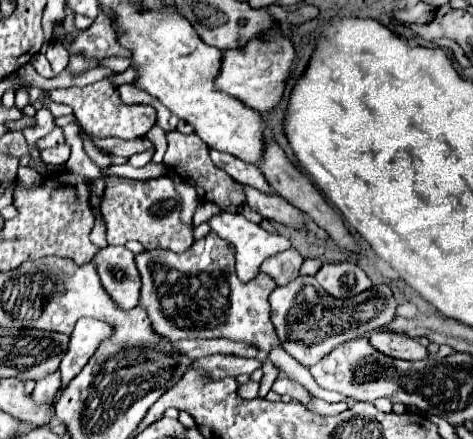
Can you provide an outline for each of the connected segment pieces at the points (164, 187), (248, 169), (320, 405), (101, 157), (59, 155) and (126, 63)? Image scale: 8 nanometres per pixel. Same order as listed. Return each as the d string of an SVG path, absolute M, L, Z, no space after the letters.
M160 176L160 178L150 178L150 180L120 180L114 182L112 186L106 188L104 196L102 196L102 216L106 218L108 224L108 244L126 244L128 240L138 240L146 250L154 250L154 248L164 248L164 250L172 250L172 252L184 252L192 246L194 242L194 226L192 224L182 224L180 222L180 198L178 192L174 188L174 182L168 176Z
M210 150L210 156L212 156L212 162L214 162L218 168L226 170L236 182L240 182L240 184L244 184L244 186L252 186L252 188L256 188L256 190L260 190L260 192L264 192L264 194L274 194L272 186L268 184L268 180L264 178L264 174L260 172L258 166L246 164L246 162L242 162L240 158L236 158L236 156L232 156L232 154L224 154L224 152L214 152L214 150Z
M314 398L314 400L308 404L308 410L318 412L318 414L322 414L322 416L336 416L336 414L344 412L346 408L348 408L348 406L346 406L344 402L340 402L340 404L328 404L328 402L318 400L318 398Z
M84 140L84 150L86 150L86 154L94 160L94 164L98 164L100 168L110 168L110 166L112 166L112 160L110 160L106 154L96 152L96 148L92 148L92 144L86 142L86 140Z
M68 144L54 146L54 148L48 148L48 150L42 150L40 156L42 156L44 162L48 162L52 166L62 166L70 158L70 146Z
M112 56L112 58L104 58L102 62L104 62L106 68L112 68L114 72L124 72L124 70L130 68L130 58L116 58L116 56Z

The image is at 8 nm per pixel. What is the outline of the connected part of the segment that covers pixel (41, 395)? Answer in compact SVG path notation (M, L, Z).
M56 370L56 372L48 374L46 378L38 380L38 382L36 382L36 388L34 388L34 392L32 392L32 398L34 398L36 402L54 402L58 390L62 388L60 380L62 380L60 370Z

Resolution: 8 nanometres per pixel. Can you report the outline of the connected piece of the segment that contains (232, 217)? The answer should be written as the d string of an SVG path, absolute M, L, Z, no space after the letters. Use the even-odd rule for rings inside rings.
M222 212L214 218L210 218L210 226L212 230L228 240L230 244L234 244L234 248L238 248L238 258L236 258L236 272L238 272L238 278L242 282L250 282L252 278L256 278L260 274L260 266L266 258L274 256L274 254L280 254L284 250L288 250L292 244L288 238L284 236L278 236L278 234L268 234L262 226L246 220L242 214L228 214L228 212Z

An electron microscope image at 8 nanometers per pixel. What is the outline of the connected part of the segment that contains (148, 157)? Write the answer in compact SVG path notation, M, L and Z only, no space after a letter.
M151 147L142 153L134 154L129 158L128 164L136 168L143 167L152 160L154 152L154 147Z

